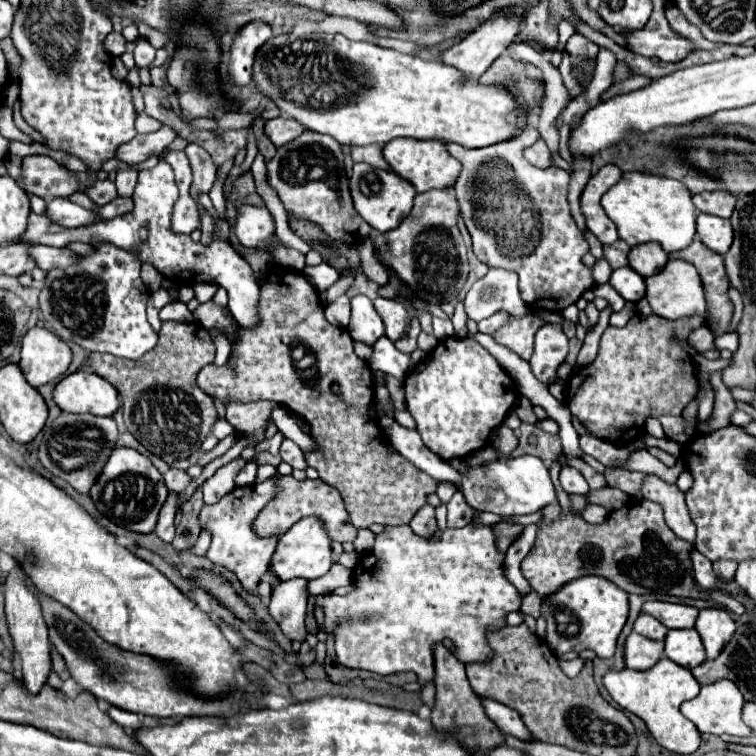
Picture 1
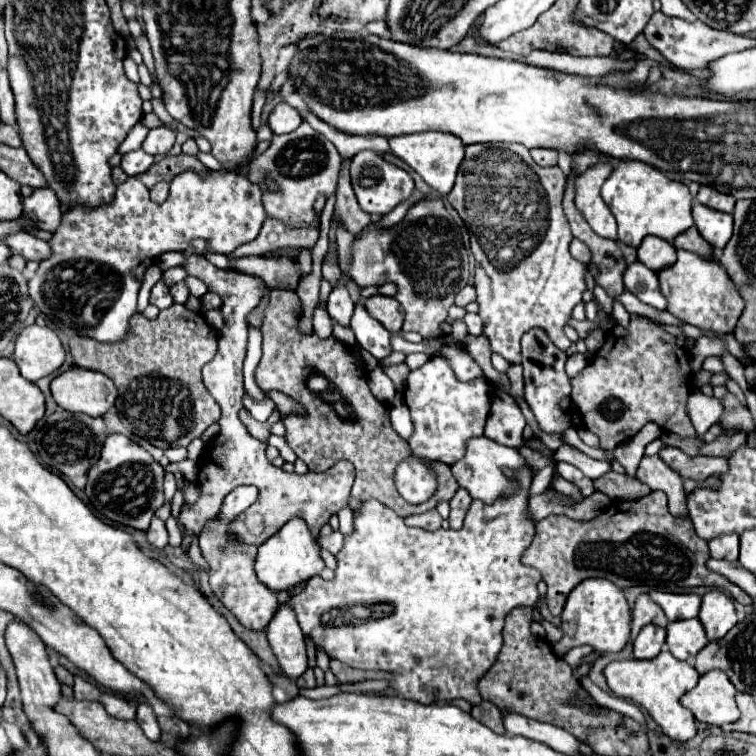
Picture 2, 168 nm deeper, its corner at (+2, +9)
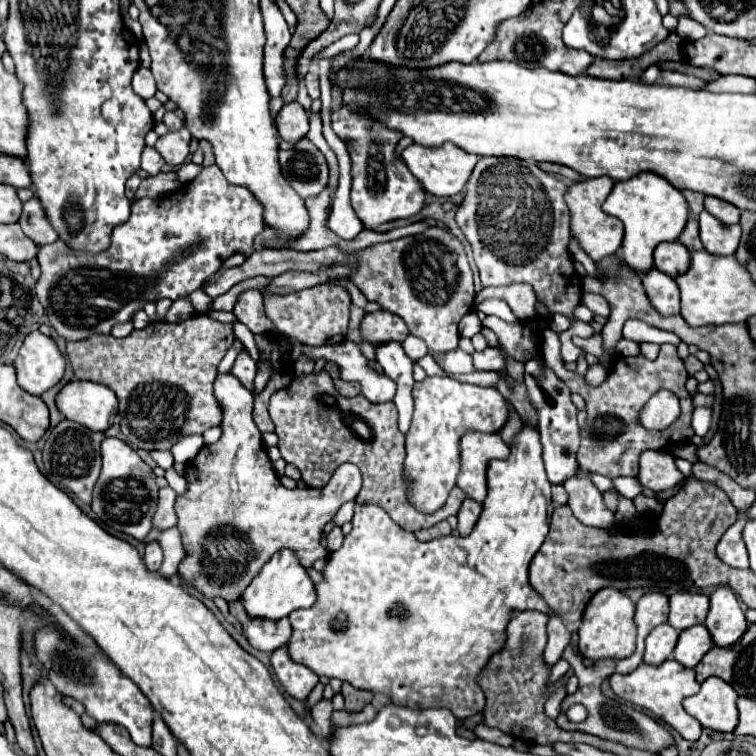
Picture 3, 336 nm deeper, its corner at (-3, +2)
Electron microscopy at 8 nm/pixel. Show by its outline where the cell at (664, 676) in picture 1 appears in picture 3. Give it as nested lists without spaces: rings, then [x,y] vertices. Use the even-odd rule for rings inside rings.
[[[667,659],[659,667],[641,663],[635,671],[631,671],[627,675],[621,675],[621,673],[611,675],[609,683],[611,683],[611,689],[615,691],[617,697],[651,711],[657,719],[661,719],[663,723],[671,725],[683,739],[687,739],[687,741],[697,741],[699,739],[703,727],[681,705],[685,697],[695,695],[699,691],[699,687],[701,687],[697,683],[697,679],[695,679],[695,671],[693,669],[683,669],[681,663],[677,663],[675,659]]]

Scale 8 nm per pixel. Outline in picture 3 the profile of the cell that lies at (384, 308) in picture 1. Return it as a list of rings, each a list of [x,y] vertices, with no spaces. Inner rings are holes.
[[[385,309],[367,313],[361,323],[361,333],[363,339],[373,345],[385,341],[405,341],[405,337],[409,335],[405,321],[399,315],[393,315]]]

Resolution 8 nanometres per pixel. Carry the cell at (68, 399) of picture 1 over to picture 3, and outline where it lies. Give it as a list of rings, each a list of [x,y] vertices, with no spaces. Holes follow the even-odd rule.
[[[69,381],[57,393],[55,403],[69,421],[93,431],[107,431],[117,413],[117,395],[93,381]]]

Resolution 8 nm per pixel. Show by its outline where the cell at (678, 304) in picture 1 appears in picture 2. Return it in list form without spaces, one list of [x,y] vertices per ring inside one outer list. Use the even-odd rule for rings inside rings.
[[[678,250],[676,264],[660,270],[658,276],[660,276],[662,294],[668,300],[670,314],[702,330],[714,330],[718,334],[726,334],[734,330],[744,310],[744,300],[740,298],[734,282],[722,268],[716,254],[706,258],[706,256],[698,256],[696,252]]]

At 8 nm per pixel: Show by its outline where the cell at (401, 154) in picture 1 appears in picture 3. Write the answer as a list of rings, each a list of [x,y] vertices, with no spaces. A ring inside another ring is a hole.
[[[443,143],[439,147],[423,147],[423,145],[409,145],[403,153],[401,153],[405,165],[409,167],[409,171],[421,181],[421,185],[437,197],[453,197],[459,191],[463,191],[475,163],[477,163],[477,155],[471,155],[467,151],[463,151],[461,147],[455,147],[453,143]]]

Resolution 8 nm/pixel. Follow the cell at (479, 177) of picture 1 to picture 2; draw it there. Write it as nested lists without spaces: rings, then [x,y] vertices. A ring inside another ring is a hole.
[[[522,144],[466,146],[466,158],[458,168],[456,184],[448,194],[448,202],[460,214],[470,232],[472,254],[476,258],[474,286],[478,292],[478,314],[484,322],[484,336],[490,342],[490,350],[506,358],[510,364],[520,362],[520,338],[532,328],[542,328],[560,350],[568,350],[572,344],[562,328],[572,318],[572,308],[582,302],[582,292],[586,290],[586,266],[574,260],[568,252],[574,236],[562,210],[562,196],[562,170],[538,166]]]

